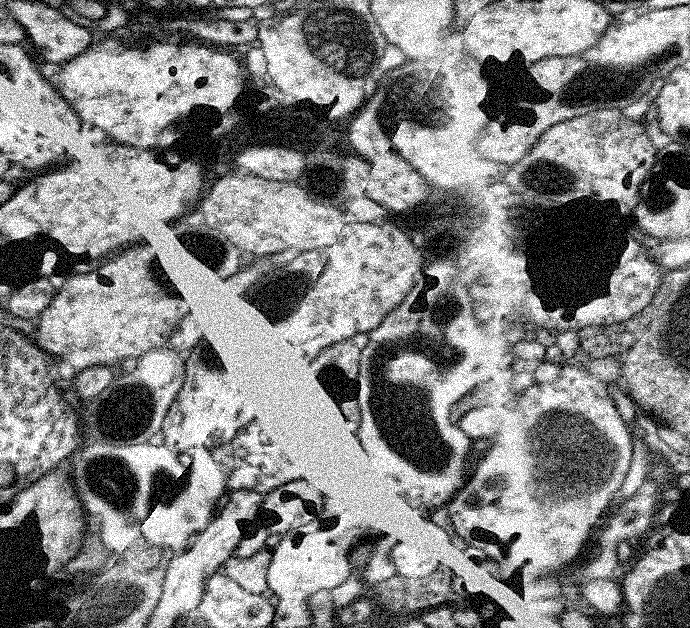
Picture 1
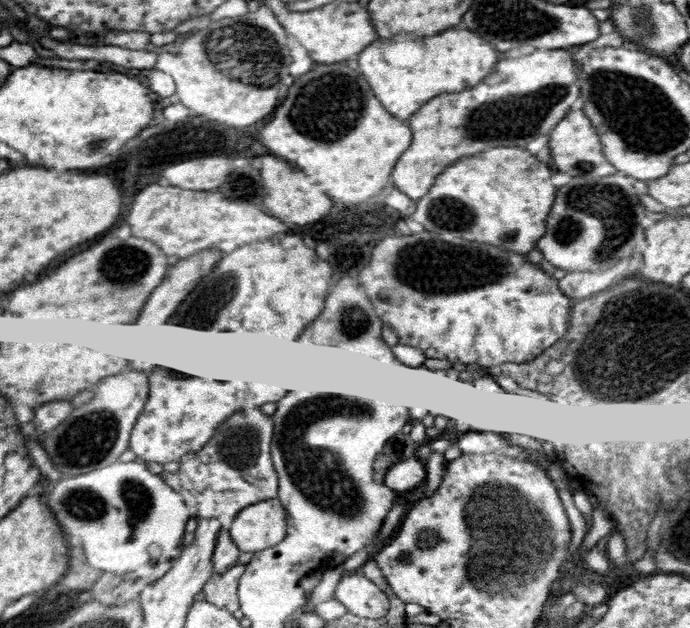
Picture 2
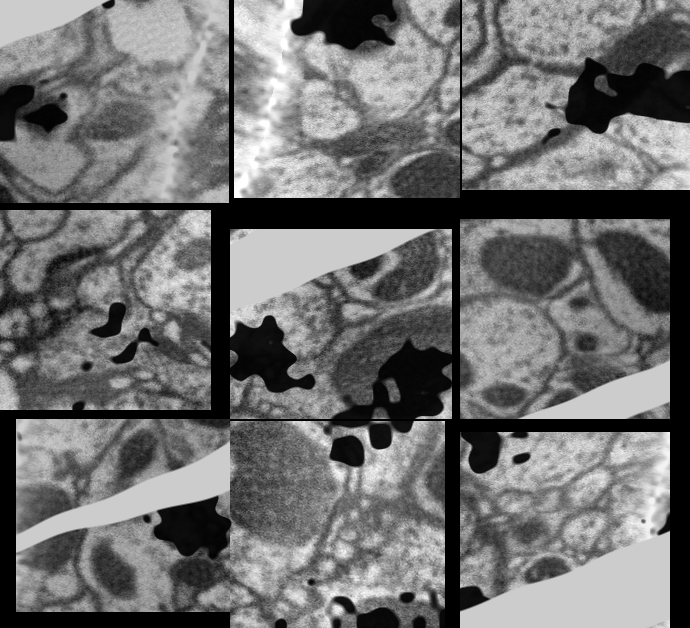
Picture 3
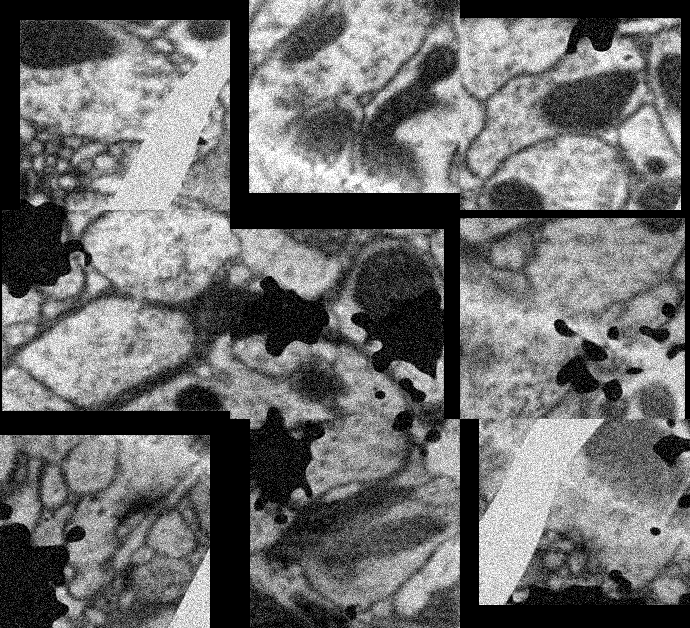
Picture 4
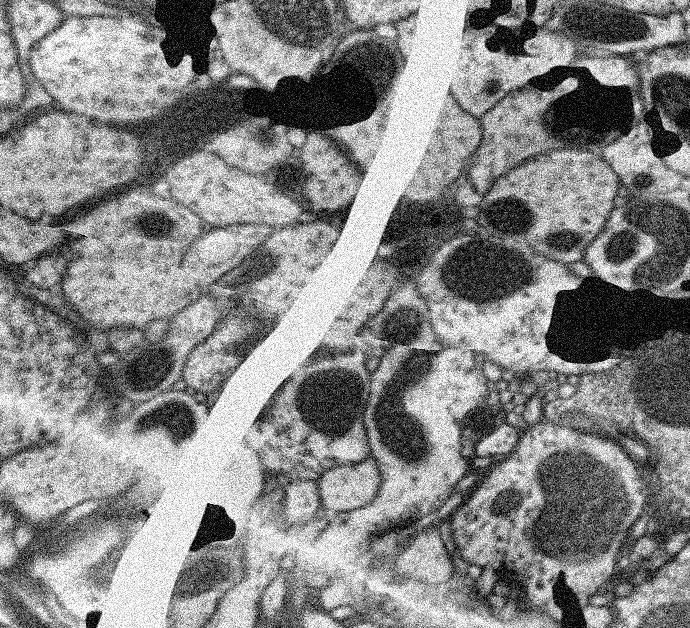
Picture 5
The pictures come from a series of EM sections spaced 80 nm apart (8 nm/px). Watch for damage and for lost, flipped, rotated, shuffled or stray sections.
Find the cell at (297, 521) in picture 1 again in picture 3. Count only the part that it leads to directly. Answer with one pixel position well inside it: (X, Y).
(31, 218)

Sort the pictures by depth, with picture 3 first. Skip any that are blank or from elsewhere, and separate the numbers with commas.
3, 5, 4, 2, 1

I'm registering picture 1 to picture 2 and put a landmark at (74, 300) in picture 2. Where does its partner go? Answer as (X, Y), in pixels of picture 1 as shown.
(130, 290)

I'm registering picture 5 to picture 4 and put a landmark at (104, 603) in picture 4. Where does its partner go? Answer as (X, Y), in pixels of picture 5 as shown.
(372, 627)

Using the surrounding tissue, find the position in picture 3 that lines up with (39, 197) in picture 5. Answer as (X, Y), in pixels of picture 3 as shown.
(492, 141)

